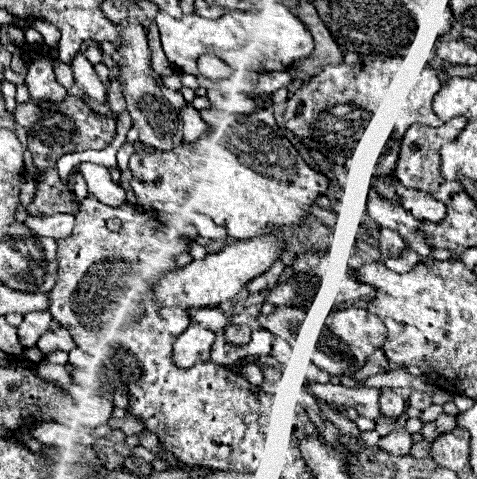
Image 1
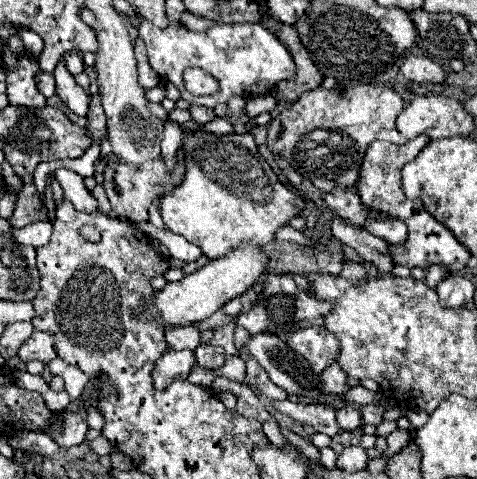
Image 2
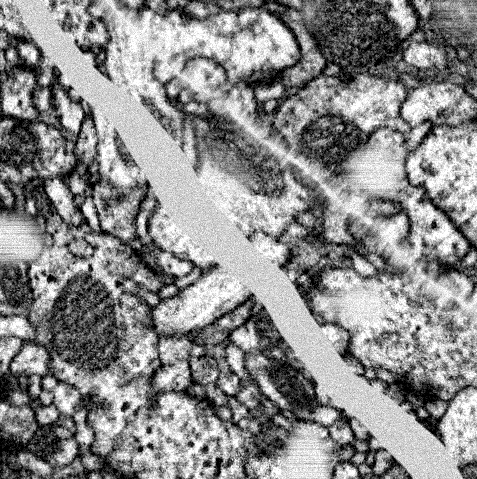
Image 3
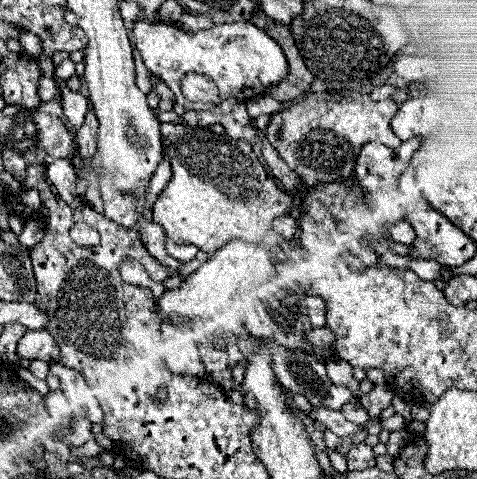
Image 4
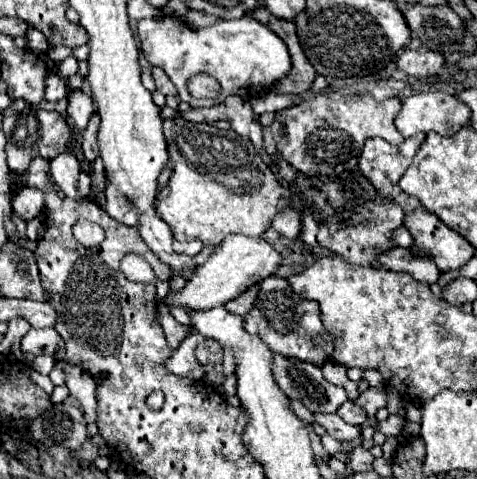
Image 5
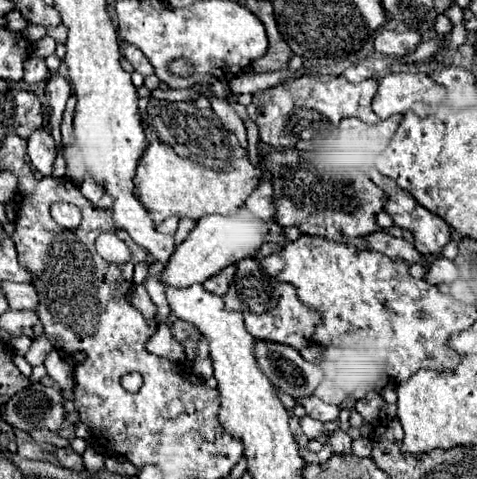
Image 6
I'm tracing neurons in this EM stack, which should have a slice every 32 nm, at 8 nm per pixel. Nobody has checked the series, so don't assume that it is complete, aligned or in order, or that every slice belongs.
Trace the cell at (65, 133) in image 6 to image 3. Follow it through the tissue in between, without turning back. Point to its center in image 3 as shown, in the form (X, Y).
(86, 146)

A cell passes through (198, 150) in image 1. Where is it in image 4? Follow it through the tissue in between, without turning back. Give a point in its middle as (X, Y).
(116, 208)

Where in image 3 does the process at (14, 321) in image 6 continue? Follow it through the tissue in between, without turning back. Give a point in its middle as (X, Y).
(33, 359)

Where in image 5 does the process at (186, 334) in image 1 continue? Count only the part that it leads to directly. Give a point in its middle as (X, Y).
(184, 363)

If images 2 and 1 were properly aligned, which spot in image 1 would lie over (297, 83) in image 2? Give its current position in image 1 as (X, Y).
(315, 58)

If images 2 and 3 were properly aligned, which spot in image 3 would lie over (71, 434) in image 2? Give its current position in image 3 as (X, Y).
(61, 451)

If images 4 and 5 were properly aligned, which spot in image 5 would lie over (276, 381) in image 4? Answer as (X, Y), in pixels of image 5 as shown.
(272, 384)

